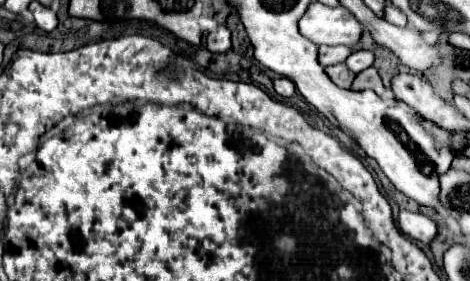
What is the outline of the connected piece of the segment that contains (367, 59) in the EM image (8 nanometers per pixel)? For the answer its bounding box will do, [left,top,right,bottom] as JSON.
[346,49,374,73]

